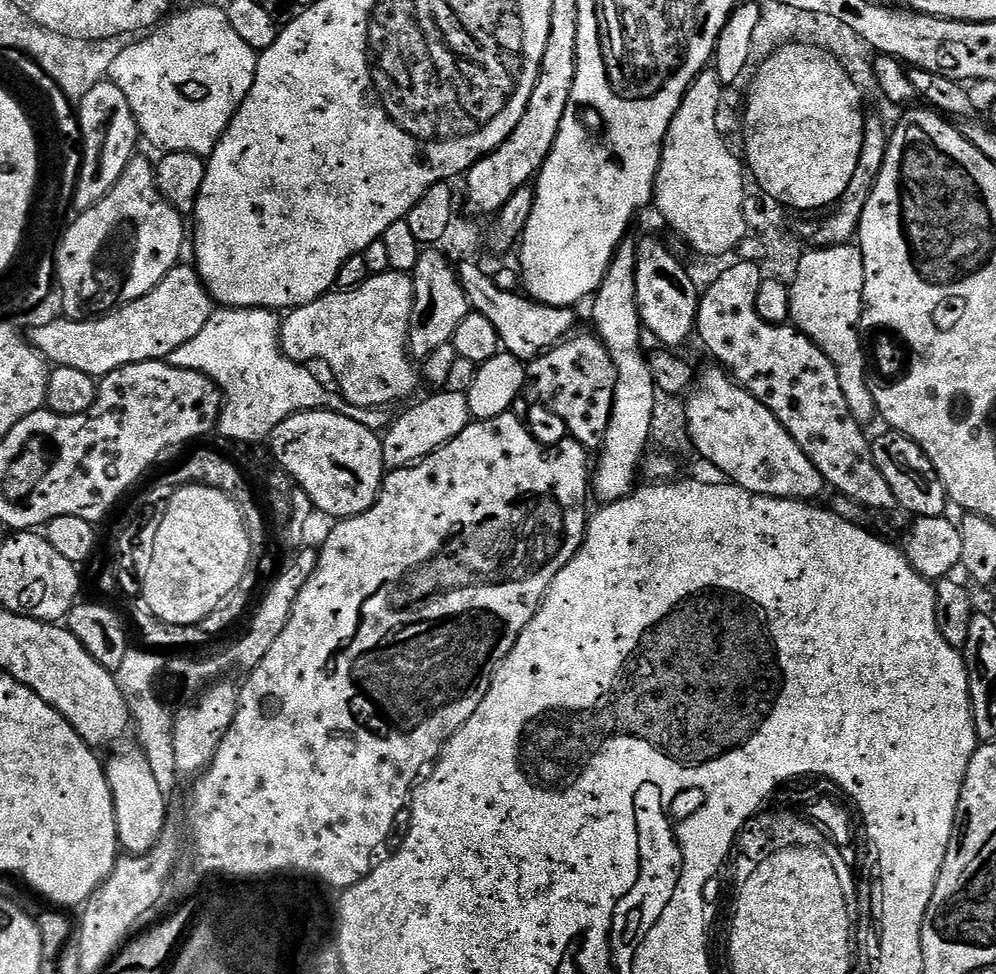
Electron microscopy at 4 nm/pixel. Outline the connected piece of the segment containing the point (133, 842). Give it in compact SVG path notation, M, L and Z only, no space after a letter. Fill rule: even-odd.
M144 751L120 752L104 764L104 773L110 782L114 798L114 812L118 826L118 838L121 849L134 856L147 856L161 843L160 835L164 832L164 823L168 820L169 801L157 785L153 771Z

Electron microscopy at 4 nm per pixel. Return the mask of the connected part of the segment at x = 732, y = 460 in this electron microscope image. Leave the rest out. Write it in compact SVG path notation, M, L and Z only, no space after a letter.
M711 366L704 373L699 373L698 383L687 393L688 405L683 405L682 416L686 421L686 436L692 439L692 444L697 448L699 455L705 460L714 462L718 470L726 473L729 481L753 492L759 496L773 496L779 500L815 501L815 496L826 492L826 485L822 474L806 458L802 446L790 438L790 434L778 422L778 418L758 398L754 398L745 388L741 388L723 368Z

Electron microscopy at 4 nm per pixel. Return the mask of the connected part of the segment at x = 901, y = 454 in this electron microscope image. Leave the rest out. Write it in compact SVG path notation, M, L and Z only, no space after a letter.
M884 430L877 440L871 441L874 462L878 470L882 470L882 478L890 482L890 490L894 490L897 505L913 517L943 516L950 508L948 491L944 489L942 478L934 470L930 458L908 436L900 432Z

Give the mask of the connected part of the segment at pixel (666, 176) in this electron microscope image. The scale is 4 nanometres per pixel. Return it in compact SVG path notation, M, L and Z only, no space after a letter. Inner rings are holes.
M714 68L704 69L696 76L694 83L692 83L682 98L678 114L674 114L674 118L670 122L670 130L668 137L664 139L664 149L662 150L662 158L658 166L658 174L656 175L656 191L654 193L654 208L660 211L660 216L693 248L696 252L701 252L704 256L724 256L727 252L732 252L744 240L744 235L749 235L750 229L748 227L748 219L744 217L744 205L746 203L746 195L744 196L744 176L746 180L746 168L742 163L741 157L736 156L728 149L728 144L724 141L724 136L720 133L720 107L722 107L721 92L724 85L717 76Z

